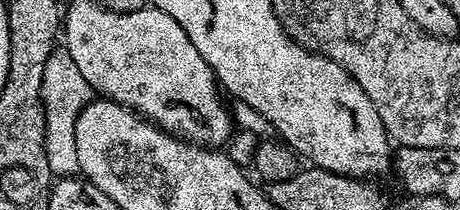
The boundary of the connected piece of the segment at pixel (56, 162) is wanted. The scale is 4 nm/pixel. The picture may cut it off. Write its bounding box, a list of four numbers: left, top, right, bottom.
[43,47,93,174]

